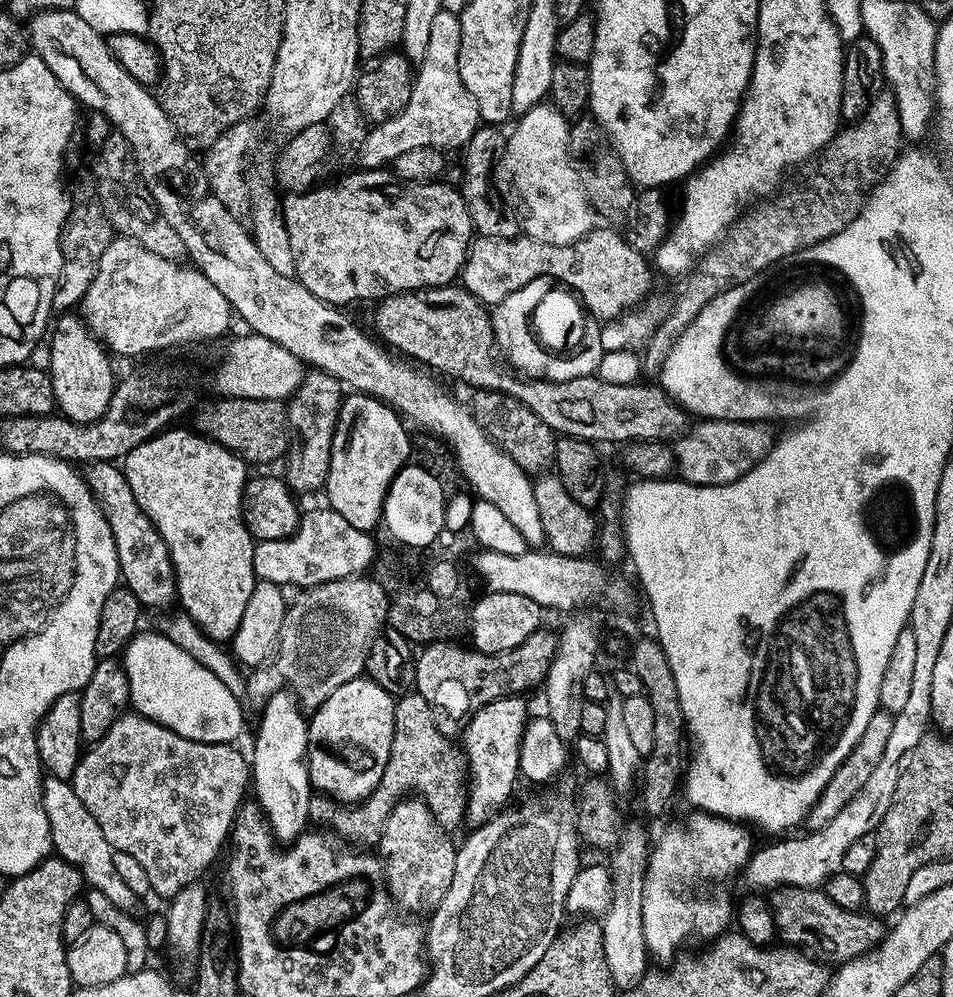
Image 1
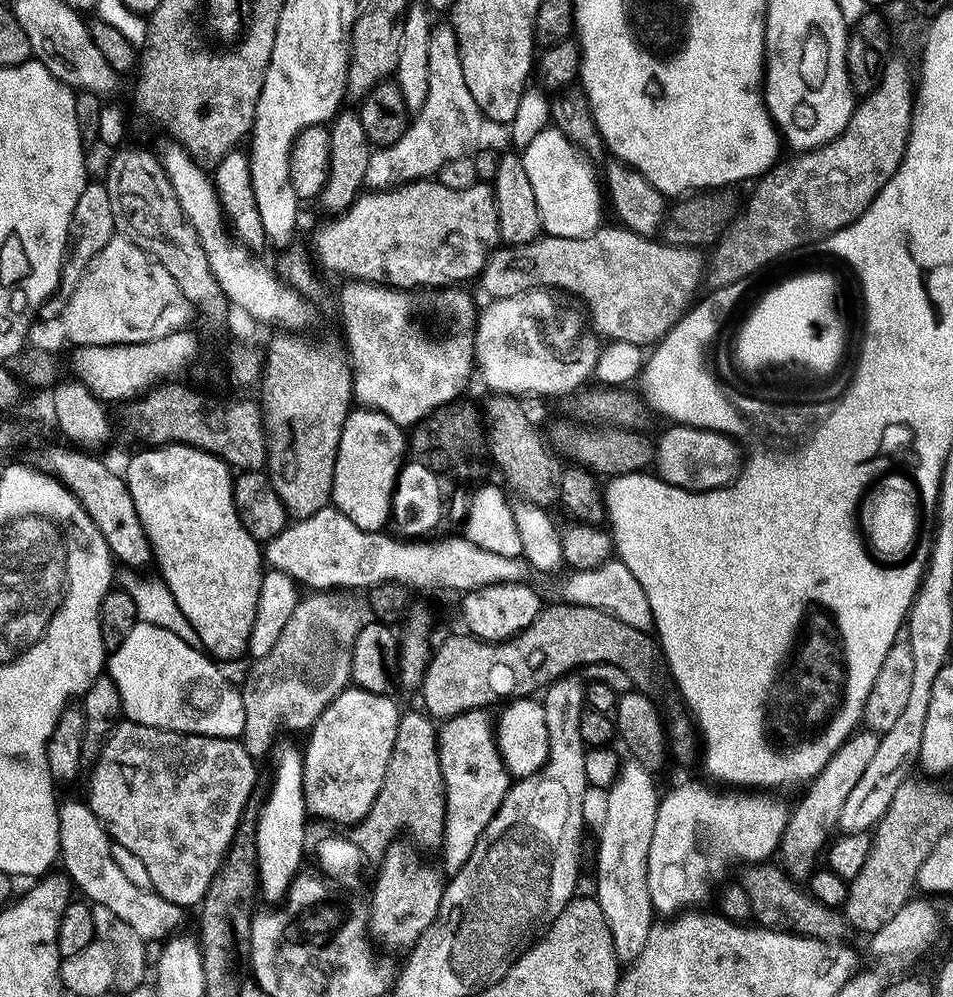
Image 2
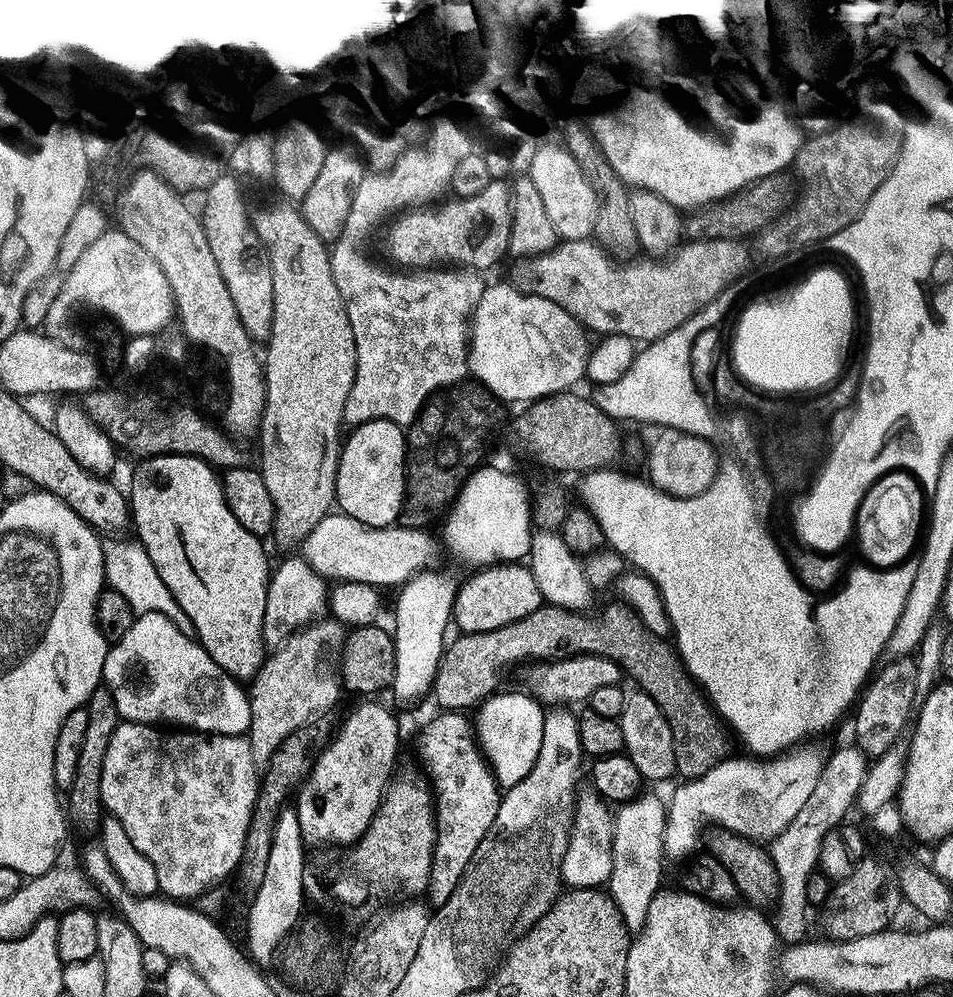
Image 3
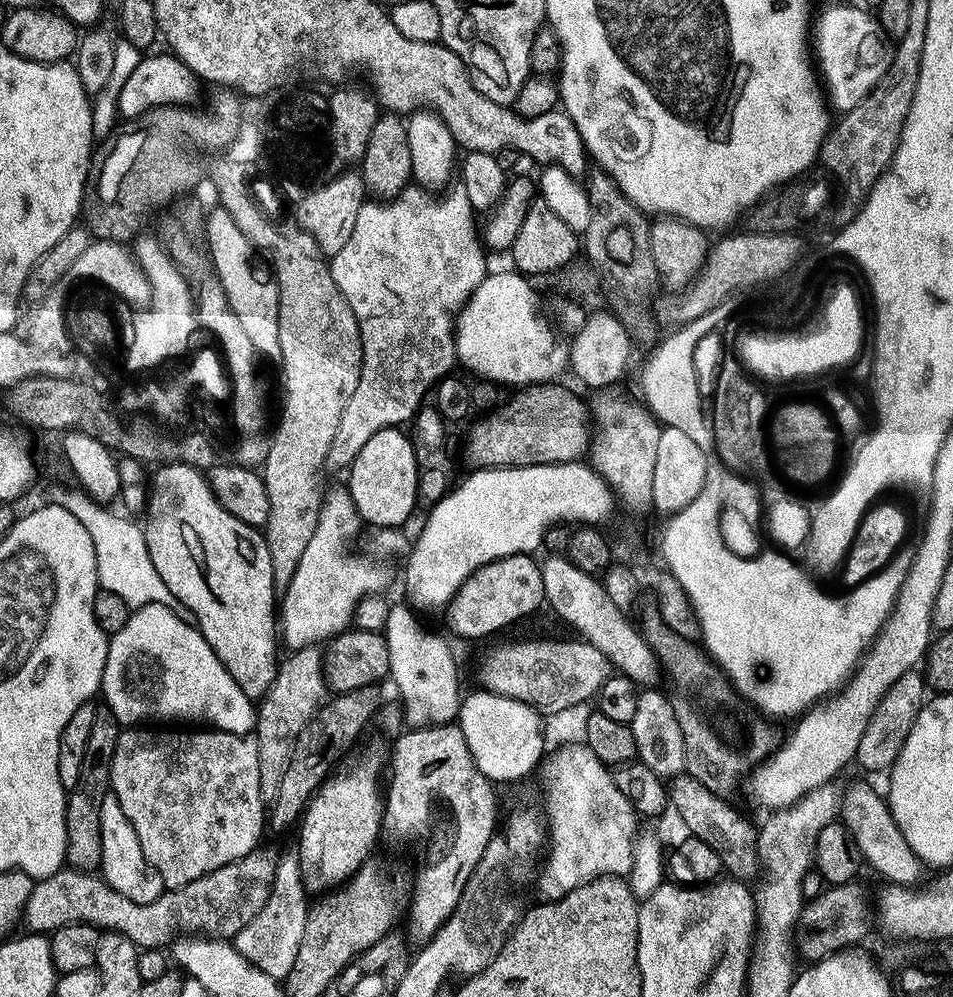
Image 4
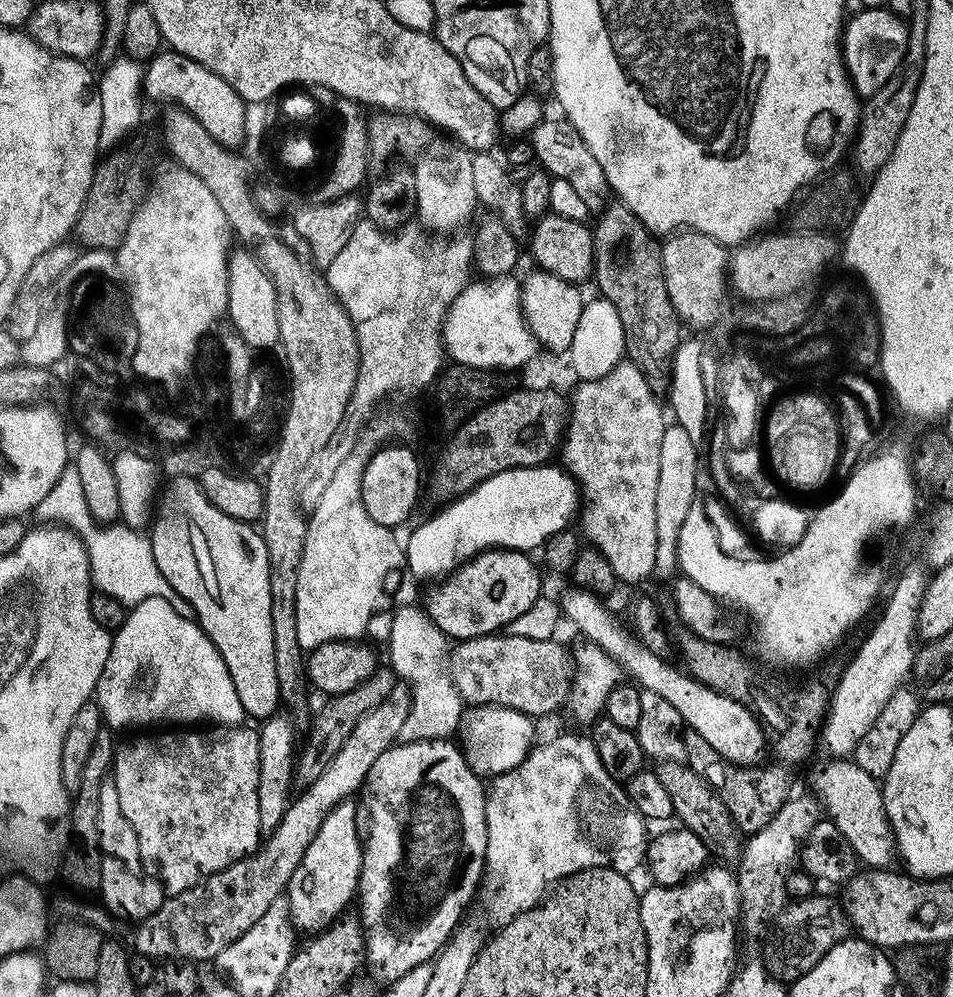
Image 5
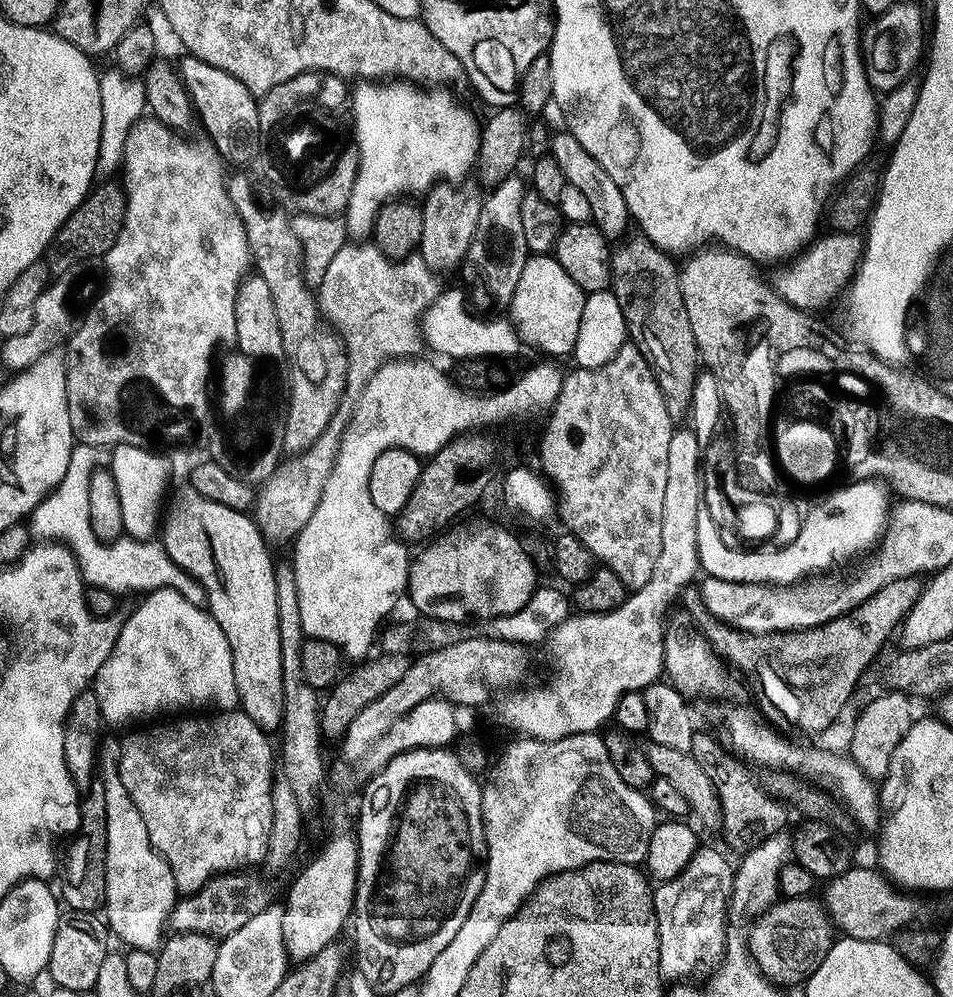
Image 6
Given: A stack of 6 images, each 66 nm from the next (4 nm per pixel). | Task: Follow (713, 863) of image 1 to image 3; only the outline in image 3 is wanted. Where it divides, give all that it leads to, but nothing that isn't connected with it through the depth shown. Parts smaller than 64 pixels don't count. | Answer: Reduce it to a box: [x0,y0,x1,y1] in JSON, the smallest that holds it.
[665,746,825,861]

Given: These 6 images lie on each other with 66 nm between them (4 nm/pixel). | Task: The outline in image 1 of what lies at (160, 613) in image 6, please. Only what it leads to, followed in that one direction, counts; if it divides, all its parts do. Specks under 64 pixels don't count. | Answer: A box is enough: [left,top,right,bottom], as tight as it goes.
[122,632,245,744]

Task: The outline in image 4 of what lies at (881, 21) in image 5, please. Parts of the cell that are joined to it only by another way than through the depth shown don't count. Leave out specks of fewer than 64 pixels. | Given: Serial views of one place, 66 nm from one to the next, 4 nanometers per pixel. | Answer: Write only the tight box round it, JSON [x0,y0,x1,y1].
[814,4,892,113]

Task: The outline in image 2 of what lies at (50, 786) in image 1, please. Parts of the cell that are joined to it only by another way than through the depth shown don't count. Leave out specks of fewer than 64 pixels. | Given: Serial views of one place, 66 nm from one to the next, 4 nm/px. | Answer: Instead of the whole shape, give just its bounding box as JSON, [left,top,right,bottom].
[58,800,185,942]

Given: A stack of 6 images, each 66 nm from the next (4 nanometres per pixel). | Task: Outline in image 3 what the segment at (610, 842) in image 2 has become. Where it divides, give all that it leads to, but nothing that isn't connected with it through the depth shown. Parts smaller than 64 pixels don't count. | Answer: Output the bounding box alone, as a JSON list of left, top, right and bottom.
[606,791,666,933]

